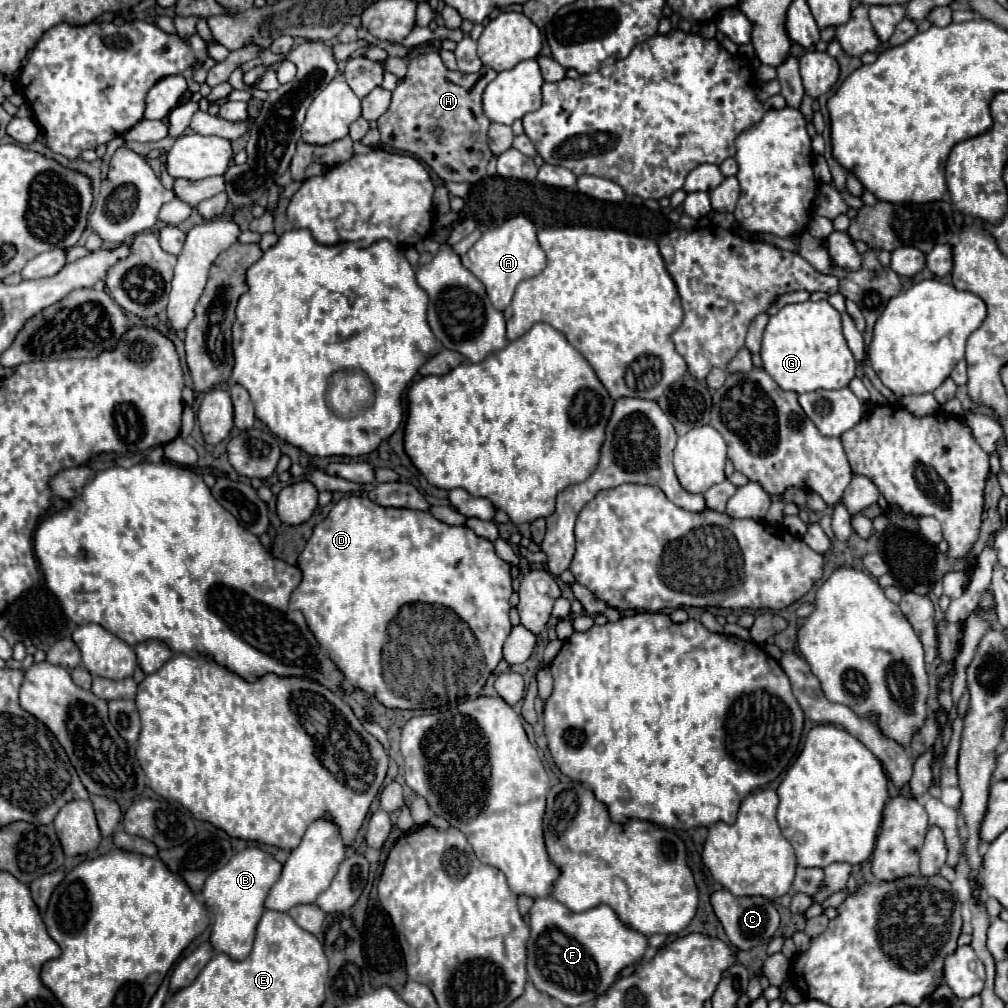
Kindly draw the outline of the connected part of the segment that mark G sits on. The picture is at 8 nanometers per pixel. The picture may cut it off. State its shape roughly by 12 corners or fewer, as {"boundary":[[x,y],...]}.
{"boundary":[[826,300],[770,316],[762,364],[782,390],[844,388],[856,360]]}

